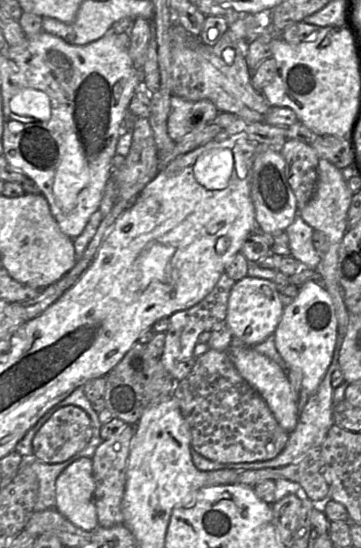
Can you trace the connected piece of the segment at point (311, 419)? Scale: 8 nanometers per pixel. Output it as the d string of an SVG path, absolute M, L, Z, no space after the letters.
M337 334L336 346L333 353L333 358L330 366L328 367L325 377L320 383L317 391L309 396L308 401L306 402L305 407L302 412L299 414L299 420L296 425L296 428L292 433L289 434L288 442L282 452L272 460L261 461L261 462L251 462L248 465L228 465L226 469L238 470L238 471L247 471L247 470L260 470L260 469L276 469L288 466L290 464L298 462L302 455L307 451L313 448L318 448L322 445L328 431L335 424L333 421L333 403L332 397L334 389L331 385L331 377L335 370L339 367L339 355L340 349L343 343L345 336L340 336Z

